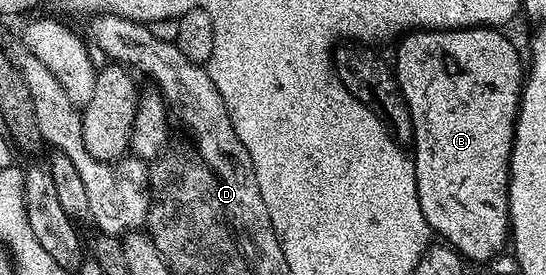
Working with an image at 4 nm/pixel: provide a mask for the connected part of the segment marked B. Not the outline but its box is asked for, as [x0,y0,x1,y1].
[392,27,524,259]

